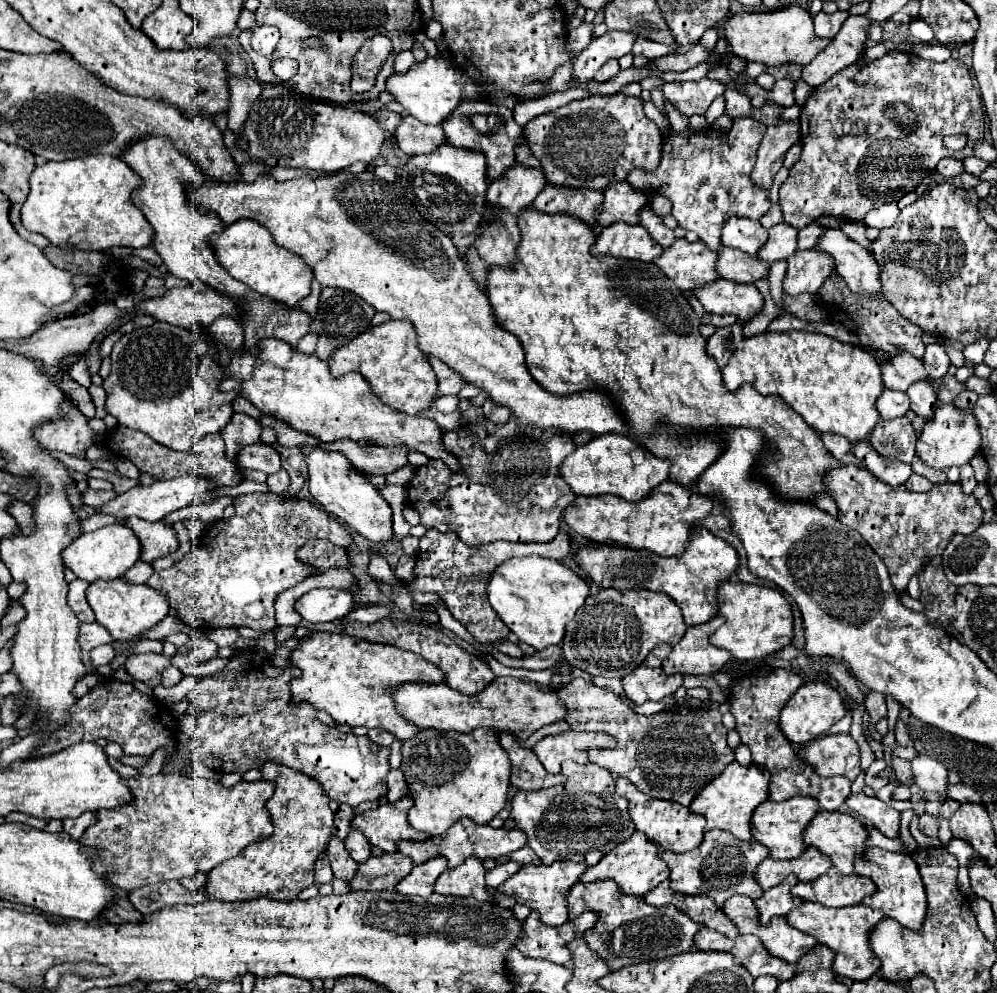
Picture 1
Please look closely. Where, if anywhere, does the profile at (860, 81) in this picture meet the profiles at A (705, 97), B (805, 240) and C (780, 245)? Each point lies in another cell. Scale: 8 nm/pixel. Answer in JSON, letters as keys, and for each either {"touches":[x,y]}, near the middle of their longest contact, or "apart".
{"A":"apart","B":{"touches":[805,225]},"C":{"touches":[791,225]}}

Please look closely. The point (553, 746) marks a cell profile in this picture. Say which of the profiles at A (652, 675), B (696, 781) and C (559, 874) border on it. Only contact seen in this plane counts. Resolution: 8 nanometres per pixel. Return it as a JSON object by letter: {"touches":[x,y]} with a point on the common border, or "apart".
{"A":"apart","B":{"touches":[598,731]},"C":"apart"}

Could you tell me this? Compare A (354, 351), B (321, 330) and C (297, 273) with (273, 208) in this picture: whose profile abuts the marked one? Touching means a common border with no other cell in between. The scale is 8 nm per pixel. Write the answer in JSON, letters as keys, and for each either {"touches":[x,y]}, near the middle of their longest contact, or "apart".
{"A":{"touches":[416,333]},"B":{"touches":[353,293]},"C":{"touches":[275,241]}}

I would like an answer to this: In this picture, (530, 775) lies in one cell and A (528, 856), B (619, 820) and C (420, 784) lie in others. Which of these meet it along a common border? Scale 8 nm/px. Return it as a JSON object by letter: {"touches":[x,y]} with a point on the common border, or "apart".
{"A":"apart","B":{"touches":[547,787]},"C":{"touches":[507,757]}}

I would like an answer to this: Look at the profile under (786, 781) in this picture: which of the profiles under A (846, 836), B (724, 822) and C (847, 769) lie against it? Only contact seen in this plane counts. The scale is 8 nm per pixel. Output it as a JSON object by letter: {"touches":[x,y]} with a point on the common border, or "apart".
{"A":{"touches":[829,810]},"B":{"touches":[767,774]},"C":{"touches":[817,773]}}

